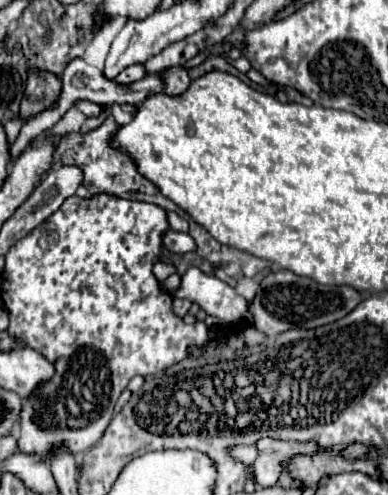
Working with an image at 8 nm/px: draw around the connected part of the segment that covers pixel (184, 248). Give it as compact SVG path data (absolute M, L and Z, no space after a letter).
M168 229L164 233L164 247L170 251L170 253L176 253L176 255L184 255L184 253L190 253L194 251L194 239L190 237L190 233L176 233L172 229Z

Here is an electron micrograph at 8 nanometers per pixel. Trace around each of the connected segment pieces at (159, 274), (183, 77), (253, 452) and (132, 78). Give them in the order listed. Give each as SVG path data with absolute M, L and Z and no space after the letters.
M157 261L153 267L153 274L160 283L175 272L176 268L174 265L167 264L162 261Z
M172 67L164 75L164 83L166 83L164 93L170 95L170 97L178 97L178 95L186 93L186 87L190 87L188 71L184 67Z
M235 445L234 447L230 447L228 452L232 455L232 457L238 459L238 461L247 467L254 464L258 455L256 446L252 445Z
M132 65L132 67L126 67L126 69L116 77L116 83L118 83L118 85L130 85L130 83L140 81L144 75L146 75L144 65Z

